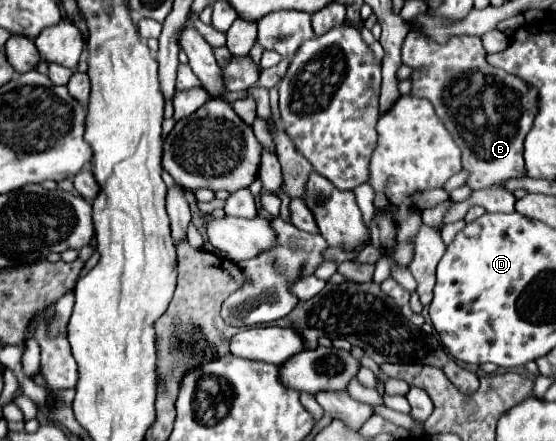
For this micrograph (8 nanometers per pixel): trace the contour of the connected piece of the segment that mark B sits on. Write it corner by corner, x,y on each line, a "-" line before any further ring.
409,32
403,42
403,64
413,66
411,94
433,102
437,116
453,134
463,152
463,168
471,172
467,184
473,190
491,184
523,178
523,140
537,116
537,90
521,78
493,68
485,60
487,52
477,36
453,36
447,44
437,44
423,34

